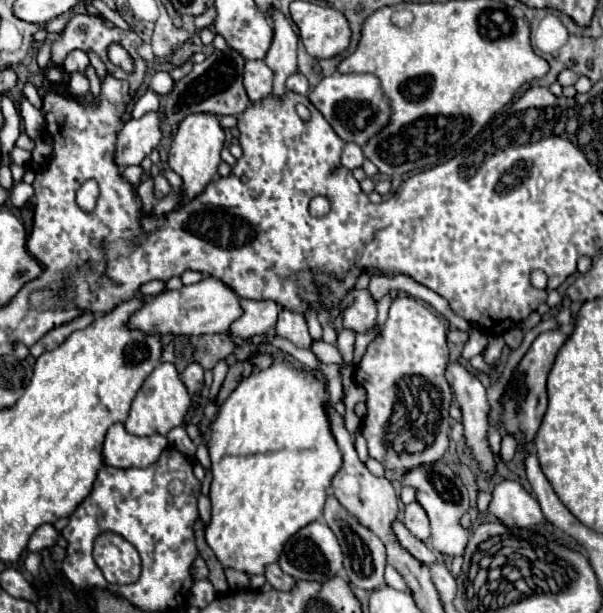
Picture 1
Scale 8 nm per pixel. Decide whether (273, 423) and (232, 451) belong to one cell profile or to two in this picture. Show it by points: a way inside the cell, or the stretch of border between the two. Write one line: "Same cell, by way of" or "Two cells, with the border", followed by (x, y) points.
Same cell, by way of (265, 441), (250, 441), (238, 452)

